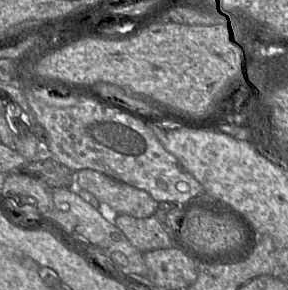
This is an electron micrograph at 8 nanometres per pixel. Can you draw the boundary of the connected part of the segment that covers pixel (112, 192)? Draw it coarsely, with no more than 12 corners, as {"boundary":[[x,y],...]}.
{"boundary":[[91,169],[73,171],[73,188],[118,214],[146,218],[149,193]]}

